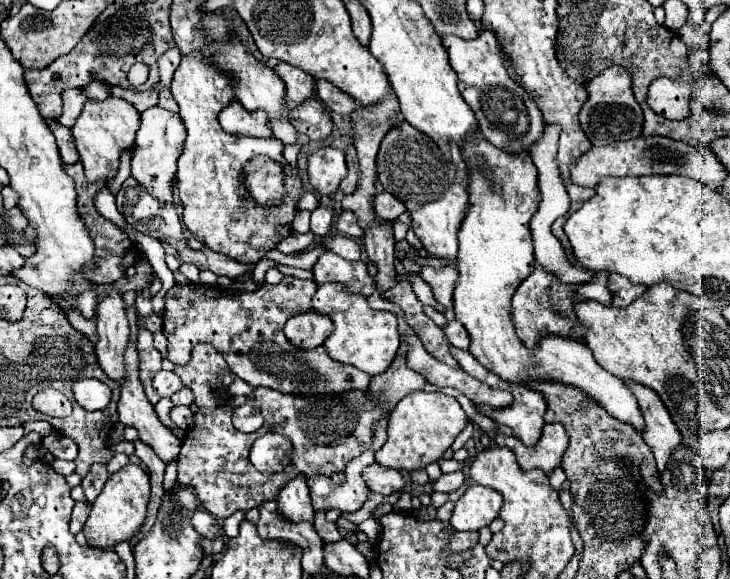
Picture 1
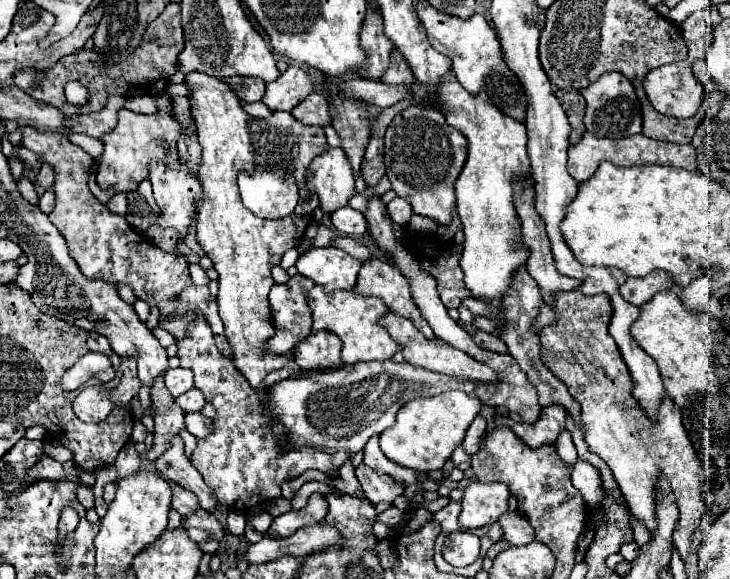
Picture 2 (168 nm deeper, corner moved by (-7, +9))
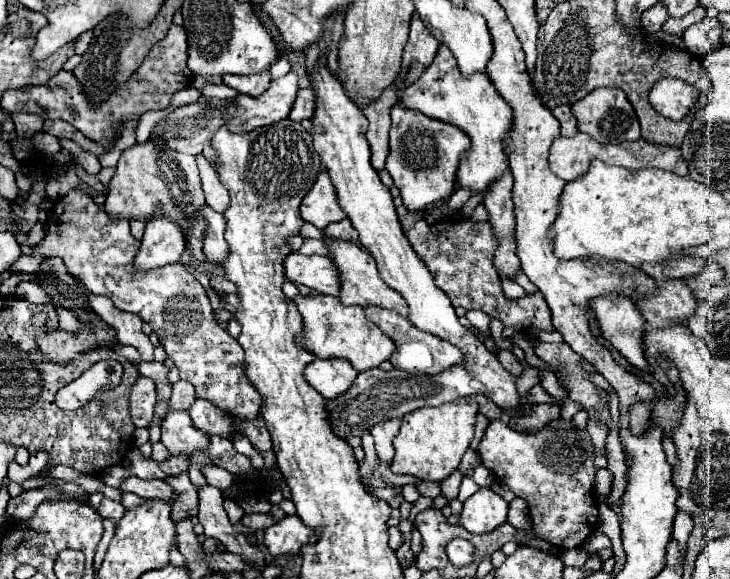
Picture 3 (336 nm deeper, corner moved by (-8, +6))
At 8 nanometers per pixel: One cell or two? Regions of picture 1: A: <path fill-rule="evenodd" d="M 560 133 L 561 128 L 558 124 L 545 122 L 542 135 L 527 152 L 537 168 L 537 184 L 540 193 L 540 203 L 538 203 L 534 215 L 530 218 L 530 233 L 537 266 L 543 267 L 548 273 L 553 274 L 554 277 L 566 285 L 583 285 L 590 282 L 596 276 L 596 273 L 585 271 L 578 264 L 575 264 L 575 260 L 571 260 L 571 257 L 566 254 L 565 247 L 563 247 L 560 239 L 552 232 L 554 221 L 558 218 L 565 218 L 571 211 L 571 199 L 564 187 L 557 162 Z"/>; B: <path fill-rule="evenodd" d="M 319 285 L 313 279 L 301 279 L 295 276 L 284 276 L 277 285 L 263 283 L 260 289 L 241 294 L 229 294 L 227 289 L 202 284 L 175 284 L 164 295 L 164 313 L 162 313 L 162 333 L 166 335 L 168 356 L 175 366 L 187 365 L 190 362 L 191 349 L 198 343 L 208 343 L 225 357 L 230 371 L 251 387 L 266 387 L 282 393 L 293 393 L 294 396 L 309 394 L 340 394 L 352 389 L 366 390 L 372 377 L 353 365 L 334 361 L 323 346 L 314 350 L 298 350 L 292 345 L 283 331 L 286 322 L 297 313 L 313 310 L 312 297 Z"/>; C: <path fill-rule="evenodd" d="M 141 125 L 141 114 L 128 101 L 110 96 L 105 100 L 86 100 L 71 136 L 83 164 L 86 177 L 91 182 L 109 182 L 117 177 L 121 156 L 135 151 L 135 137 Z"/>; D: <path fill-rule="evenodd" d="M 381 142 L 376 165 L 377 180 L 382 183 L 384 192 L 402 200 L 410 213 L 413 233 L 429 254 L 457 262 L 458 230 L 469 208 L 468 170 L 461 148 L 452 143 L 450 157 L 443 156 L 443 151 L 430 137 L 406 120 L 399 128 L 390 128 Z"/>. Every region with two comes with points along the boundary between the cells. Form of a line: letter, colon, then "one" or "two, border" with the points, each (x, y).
A: one
B: one
C: one
D: one

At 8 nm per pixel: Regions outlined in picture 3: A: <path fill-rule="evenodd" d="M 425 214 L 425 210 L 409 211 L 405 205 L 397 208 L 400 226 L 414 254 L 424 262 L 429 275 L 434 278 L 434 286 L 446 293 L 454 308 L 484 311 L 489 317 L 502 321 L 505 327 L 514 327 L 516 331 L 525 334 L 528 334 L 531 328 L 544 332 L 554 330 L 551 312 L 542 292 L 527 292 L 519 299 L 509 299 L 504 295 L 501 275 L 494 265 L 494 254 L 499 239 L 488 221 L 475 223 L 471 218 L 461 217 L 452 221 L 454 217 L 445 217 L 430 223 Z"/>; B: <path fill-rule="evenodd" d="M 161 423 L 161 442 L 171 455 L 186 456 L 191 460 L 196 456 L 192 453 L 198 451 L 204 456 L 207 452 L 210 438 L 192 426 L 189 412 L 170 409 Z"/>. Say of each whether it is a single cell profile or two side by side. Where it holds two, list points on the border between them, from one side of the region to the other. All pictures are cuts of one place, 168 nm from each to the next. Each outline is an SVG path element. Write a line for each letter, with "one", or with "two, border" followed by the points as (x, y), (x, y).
A: one
B: one

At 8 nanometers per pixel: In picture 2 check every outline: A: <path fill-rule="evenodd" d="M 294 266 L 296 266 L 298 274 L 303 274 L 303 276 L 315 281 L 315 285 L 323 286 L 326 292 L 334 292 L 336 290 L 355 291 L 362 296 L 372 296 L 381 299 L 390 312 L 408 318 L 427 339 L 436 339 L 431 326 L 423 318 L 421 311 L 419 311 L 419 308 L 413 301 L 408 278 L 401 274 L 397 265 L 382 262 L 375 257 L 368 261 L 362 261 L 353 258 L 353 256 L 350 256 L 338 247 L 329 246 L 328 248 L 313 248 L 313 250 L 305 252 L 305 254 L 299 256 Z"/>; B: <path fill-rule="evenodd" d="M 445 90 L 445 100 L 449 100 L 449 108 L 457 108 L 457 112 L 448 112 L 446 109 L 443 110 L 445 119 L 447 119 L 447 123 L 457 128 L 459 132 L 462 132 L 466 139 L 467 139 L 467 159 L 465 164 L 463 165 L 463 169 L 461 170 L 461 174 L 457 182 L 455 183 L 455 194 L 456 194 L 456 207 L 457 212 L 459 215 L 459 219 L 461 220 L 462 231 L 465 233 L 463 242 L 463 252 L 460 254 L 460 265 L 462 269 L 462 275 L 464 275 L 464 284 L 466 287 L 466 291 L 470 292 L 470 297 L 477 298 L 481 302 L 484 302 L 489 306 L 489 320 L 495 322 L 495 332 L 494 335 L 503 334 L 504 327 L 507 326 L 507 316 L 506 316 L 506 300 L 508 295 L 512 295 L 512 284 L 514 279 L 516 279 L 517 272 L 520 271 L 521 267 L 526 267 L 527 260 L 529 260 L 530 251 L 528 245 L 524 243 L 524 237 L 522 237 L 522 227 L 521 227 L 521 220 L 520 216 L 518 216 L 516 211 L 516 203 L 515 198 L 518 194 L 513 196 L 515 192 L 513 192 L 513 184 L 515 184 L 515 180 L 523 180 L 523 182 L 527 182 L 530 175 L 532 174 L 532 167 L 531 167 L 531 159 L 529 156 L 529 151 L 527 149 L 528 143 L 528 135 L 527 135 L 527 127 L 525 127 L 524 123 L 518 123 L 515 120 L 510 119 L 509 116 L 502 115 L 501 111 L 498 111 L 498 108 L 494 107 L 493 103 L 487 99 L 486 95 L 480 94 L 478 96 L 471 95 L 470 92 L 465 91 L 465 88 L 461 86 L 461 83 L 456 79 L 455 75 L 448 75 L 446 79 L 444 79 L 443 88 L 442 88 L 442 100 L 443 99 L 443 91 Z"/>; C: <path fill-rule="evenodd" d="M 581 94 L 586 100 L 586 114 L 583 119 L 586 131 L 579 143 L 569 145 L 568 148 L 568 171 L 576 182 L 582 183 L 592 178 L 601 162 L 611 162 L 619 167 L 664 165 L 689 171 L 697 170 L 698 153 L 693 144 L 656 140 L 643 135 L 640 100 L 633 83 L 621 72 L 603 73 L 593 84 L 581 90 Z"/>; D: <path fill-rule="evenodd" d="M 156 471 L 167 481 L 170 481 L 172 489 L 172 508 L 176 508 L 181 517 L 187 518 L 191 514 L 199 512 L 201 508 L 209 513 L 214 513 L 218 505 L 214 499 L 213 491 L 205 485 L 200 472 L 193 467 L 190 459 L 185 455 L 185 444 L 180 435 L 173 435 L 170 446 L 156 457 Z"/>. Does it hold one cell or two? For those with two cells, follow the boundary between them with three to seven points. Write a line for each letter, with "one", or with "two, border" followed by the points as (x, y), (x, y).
A: two, border (362, 261), (359, 276), (354, 290)
B: one
C: two, border (586, 131), (590, 131), (599, 137), (612, 138), (641, 133)
D: two, border (170, 483), (173, 482), (188, 489), (197, 498), (198, 504), (201, 507)

